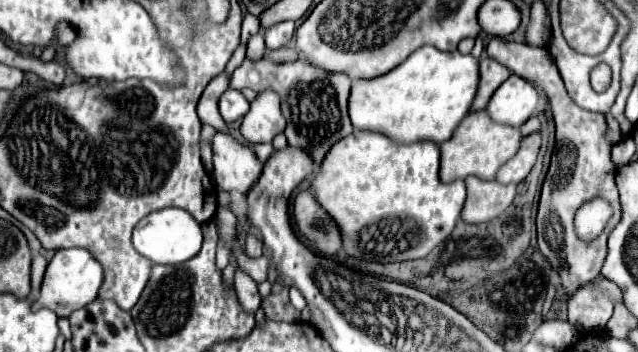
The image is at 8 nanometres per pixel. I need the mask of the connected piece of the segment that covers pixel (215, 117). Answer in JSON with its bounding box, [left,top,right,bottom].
[197,73,229,131]

